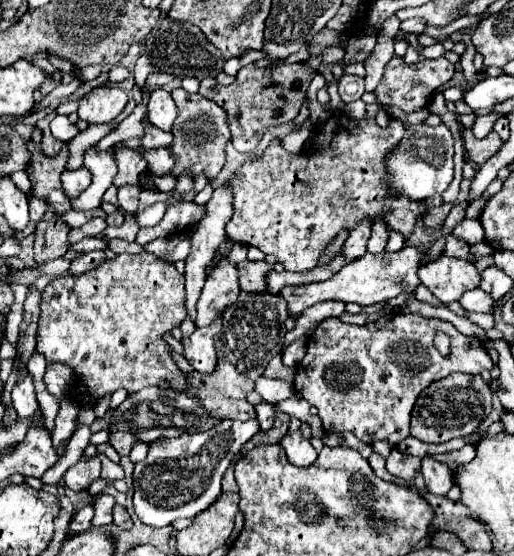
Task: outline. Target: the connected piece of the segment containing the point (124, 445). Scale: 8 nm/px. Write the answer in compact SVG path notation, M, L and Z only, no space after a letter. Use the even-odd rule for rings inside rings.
M114 432L114 434L110 434L110 444L116 448L116 452L118 452L120 456L128 454L130 448L132 448L132 444L134 444L136 440L138 440L138 438L136 438L132 432Z

